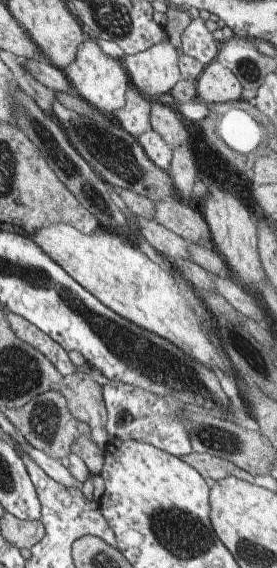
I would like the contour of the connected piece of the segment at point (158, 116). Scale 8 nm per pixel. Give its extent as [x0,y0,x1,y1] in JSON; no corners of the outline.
[150,100,188,149]

